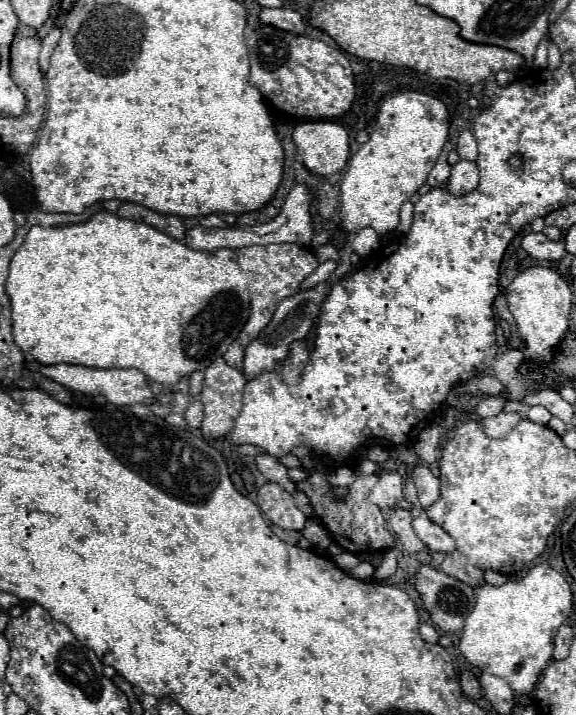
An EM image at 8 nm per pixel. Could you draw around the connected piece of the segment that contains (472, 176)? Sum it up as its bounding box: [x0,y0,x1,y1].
[447,160,479,196]

